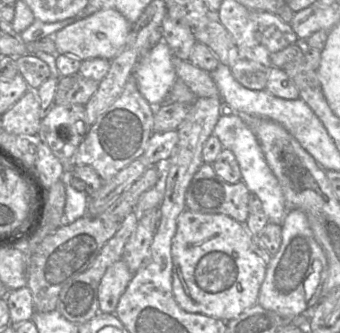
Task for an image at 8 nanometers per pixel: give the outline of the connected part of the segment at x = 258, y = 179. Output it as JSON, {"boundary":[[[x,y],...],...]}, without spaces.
{"boundary":[[[224,110],[214,128],[213,134],[219,138],[223,148],[233,152],[240,168],[241,181],[244,182],[251,193],[259,197],[262,203],[262,211],[269,222],[282,225],[288,211],[285,197],[277,178],[265,160],[256,136],[243,121],[242,117],[236,112]]]}

